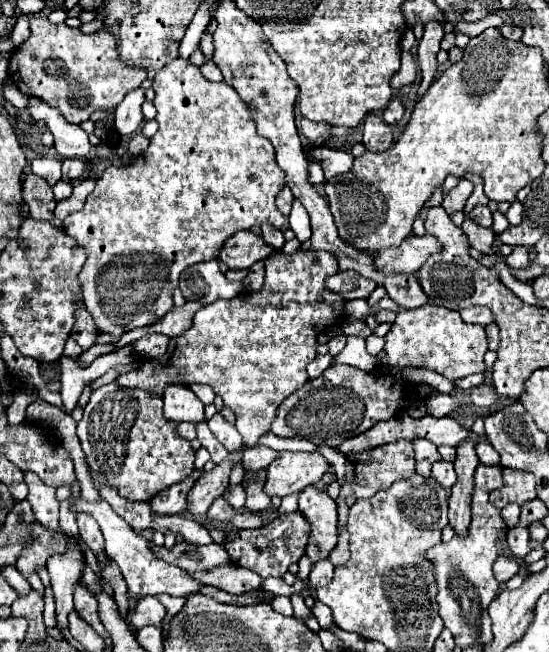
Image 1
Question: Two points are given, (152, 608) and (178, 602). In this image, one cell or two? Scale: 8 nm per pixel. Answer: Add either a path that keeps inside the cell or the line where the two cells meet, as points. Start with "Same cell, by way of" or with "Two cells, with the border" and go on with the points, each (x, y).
Two cells, with the border (156, 596), (157, 599), (165, 606), (165, 609), (167, 610), (166, 617), (162, 621), (161, 626)

